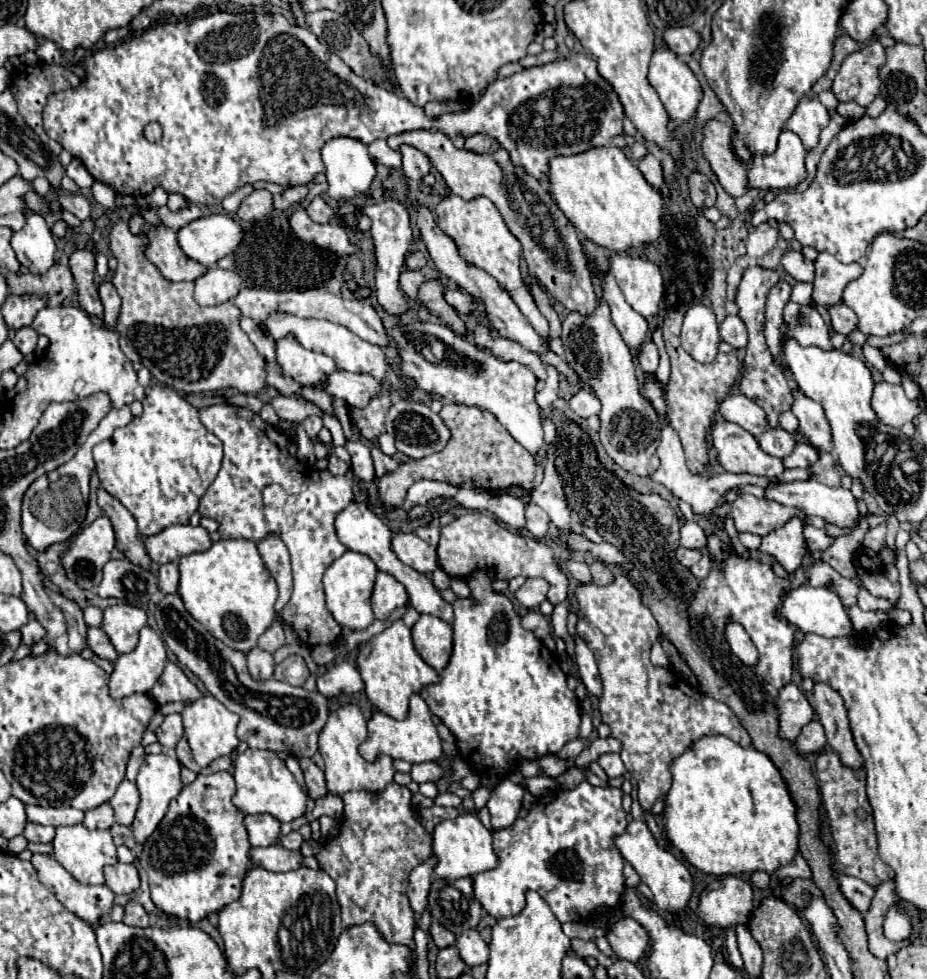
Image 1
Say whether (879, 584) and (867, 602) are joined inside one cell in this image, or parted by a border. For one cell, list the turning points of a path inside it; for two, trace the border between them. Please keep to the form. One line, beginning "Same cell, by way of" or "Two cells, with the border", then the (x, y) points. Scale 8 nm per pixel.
Two cells, with the border (860, 585), (863, 585), (873, 596), (888, 598), (895, 605)

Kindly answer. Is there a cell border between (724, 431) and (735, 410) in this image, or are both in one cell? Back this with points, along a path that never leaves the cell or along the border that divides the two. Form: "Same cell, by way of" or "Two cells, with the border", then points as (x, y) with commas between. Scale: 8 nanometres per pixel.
Two cells, with the border (719, 418), (725, 419), (727, 422), (739, 424), (741, 428), (744, 428), (756, 437)

